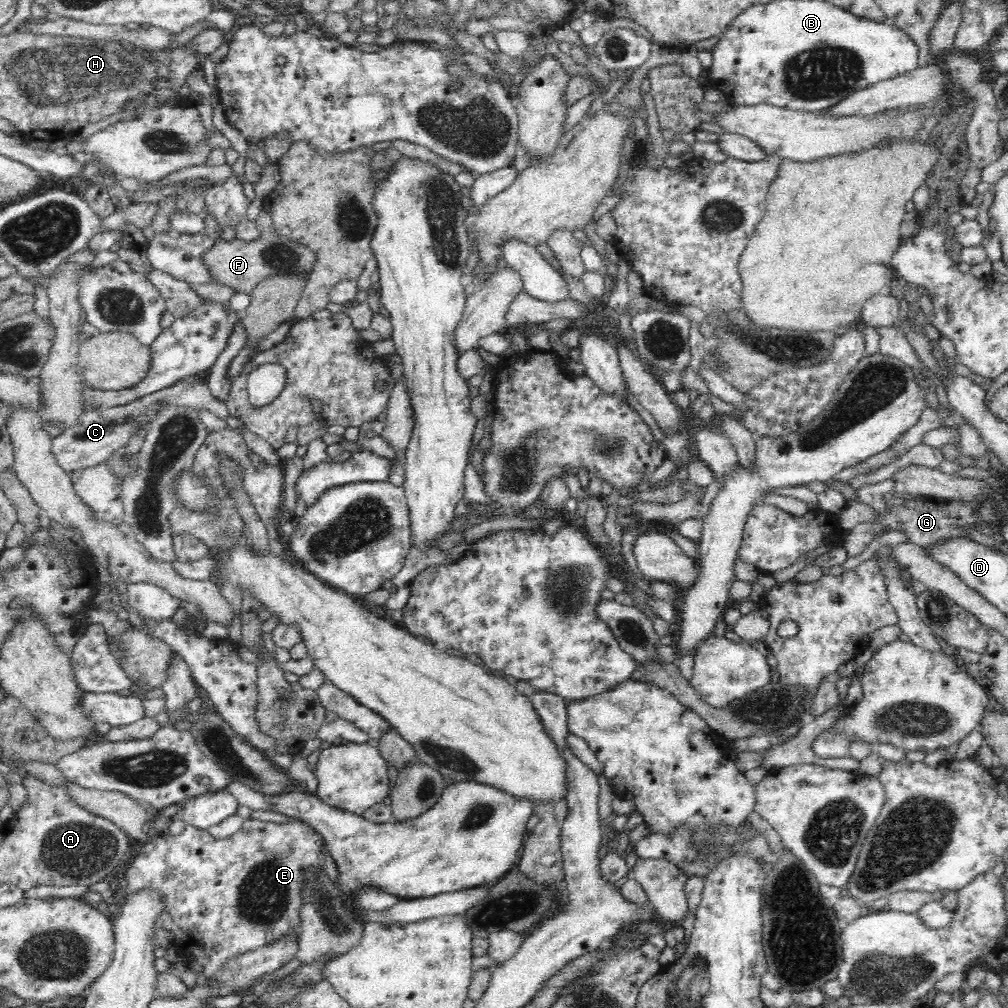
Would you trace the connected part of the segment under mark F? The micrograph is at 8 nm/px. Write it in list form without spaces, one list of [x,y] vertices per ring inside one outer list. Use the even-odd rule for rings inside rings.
[[[262,210],[256,221],[260,236],[253,242],[234,239],[226,241],[220,238],[216,244],[201,254],[201,261],[209,272],[211,280],[216,284],[224,284],[236,290],[251,295],[255,286],[264,277],[276,273],[291,271],[308,271],[310,274],[316,260],[315,252],[304,244],[298,244],[288,237],[282,237],[274,231],[272,219]]]

